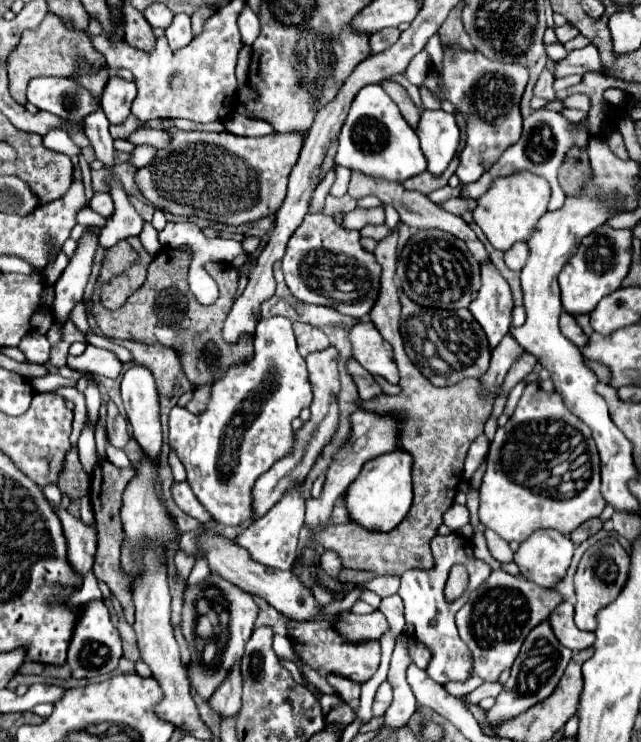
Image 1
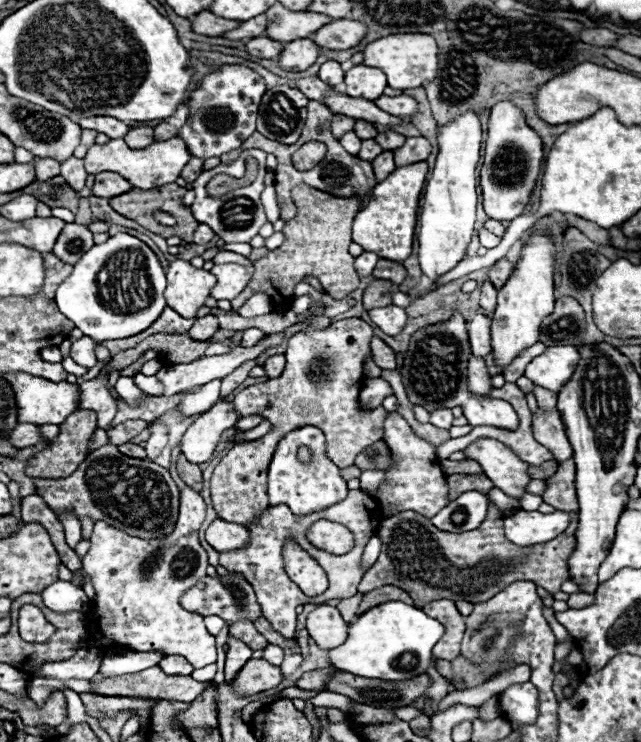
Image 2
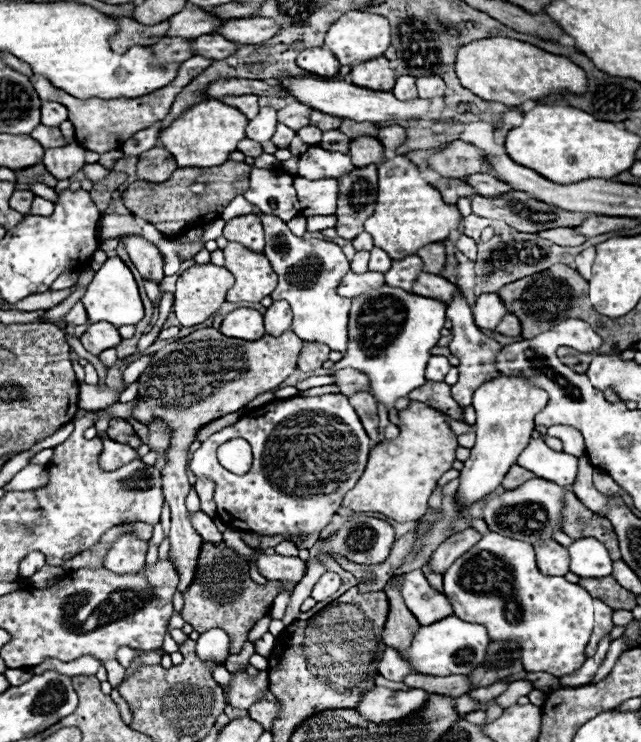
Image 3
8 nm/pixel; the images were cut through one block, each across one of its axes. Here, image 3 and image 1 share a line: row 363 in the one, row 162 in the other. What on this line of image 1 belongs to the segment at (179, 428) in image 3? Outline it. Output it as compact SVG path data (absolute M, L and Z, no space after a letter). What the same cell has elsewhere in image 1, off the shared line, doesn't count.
M172 128L170 136L172 144L158 150L156 158L138 170L140 192L170 214L198 216L230 226L254 222L280 208L286 198L288 174L298 162L306 138L302 132L244 138L230 132L184 132L178 128Z

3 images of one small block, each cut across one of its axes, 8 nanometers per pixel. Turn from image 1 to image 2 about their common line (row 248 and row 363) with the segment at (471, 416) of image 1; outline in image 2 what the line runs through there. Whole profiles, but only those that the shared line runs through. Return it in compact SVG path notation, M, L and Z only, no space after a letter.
M372 338L372 358L382 370L396 370L396 356L394 350L384 344L380 338Z

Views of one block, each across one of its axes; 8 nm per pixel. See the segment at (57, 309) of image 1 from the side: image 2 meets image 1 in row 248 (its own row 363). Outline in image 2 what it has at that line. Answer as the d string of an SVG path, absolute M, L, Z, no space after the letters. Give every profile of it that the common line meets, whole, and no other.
M82 336L80 340L76 340L72 344L72 352L70 352L72 360L84 368L92 368L96 364L96 356L94 356L94 340L88 336Z

